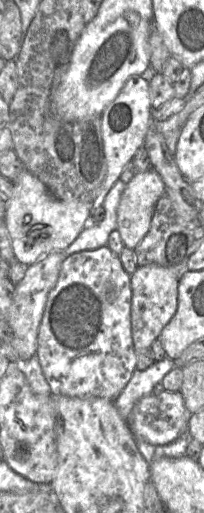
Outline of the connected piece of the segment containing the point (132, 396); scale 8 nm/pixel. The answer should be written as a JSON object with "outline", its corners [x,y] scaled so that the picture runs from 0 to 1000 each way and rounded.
{"outline":[[[833,698],[760,704],[716,721],[662,721],[652,731],[559,780],[588,809],[627,821],[627,813],[657,789],[701,774],[750,766],[765,749],[789,747],[804,733],[863,713],[863,706]]]}

